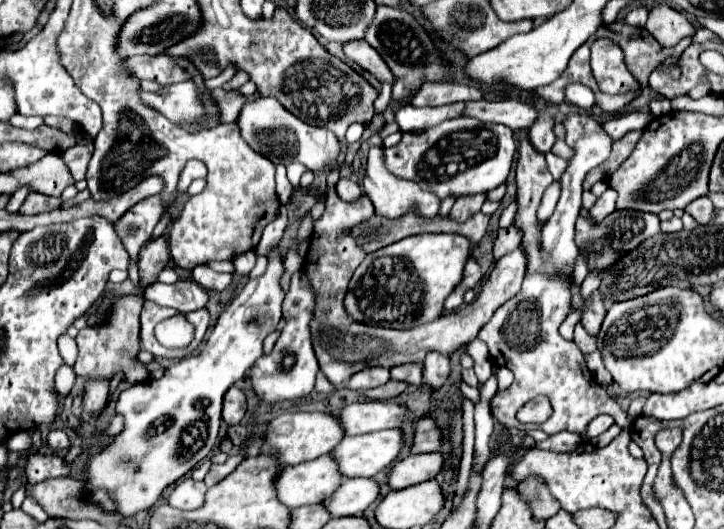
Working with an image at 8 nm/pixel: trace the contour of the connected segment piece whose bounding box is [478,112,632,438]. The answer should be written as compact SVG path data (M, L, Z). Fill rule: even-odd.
M584 112L570 114L564 120L564 126L566 126L566 144L574 150L574 156L568 160L568 166L560 176L562 194L554 214L542 228L542 240L540 240L540 256L546 264L554 268L554 272L528 274L524 278L520 294L510 298L494 312L494 316L478 332L478 338L488 344L494 362L500 362L514 372L512 386L504 392L496 392L496 396L490 402L492 416L504 428L520 428L520 430L540 428L548 434L558 434L562 430L568 430L584 438L590 420L598 414L610 414L622 430L628 430L632 426L632 418L608 396L606 388L592 388L592 378L590 372L586 370L580 348L558 334L560 324L570 314L570 278L578 258L578 248L574 244L574 222L580 216L582 182L584 176L592 168L602 164L612 150L612 138L606 134L604 126L590 114ZM536 396L546 396L552 402L554 408L552 416L540 426L520 424L516 420L516 412L520 410L522 404L530 402Z

